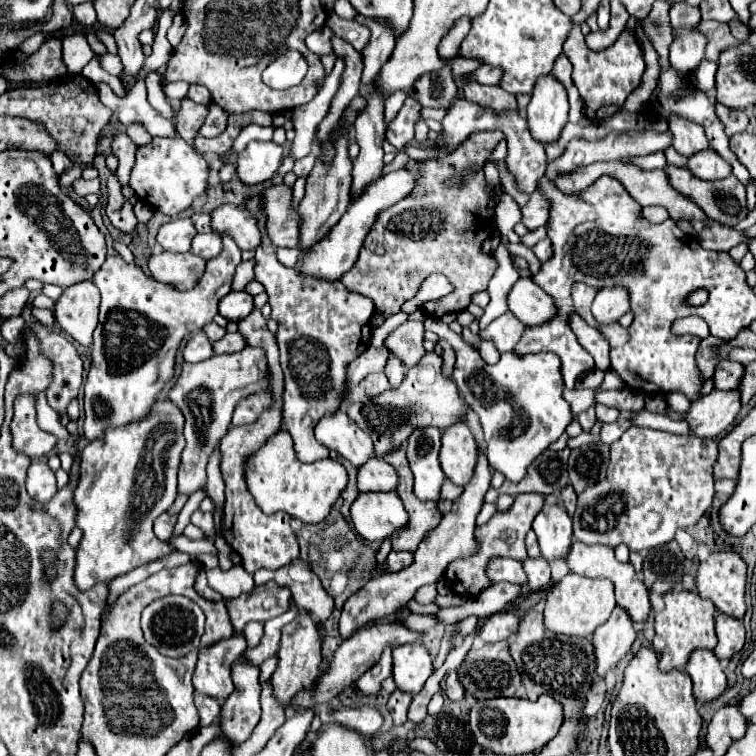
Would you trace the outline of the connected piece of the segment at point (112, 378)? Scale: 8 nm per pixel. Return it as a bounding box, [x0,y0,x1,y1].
[85,237,241,441]

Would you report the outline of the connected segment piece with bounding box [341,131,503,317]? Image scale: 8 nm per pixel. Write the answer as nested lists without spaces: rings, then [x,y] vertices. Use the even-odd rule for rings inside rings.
[[[499,131],[473,133],[467,141],[463,141],[459,145],[459,149],[455,149],[445,159],[432,159],[423,163],[411,159],[403,151],[398,152],[394,160],[383,169],[383,175],[399,169],[411,169],[411,171],[419,171],[421,179],[417,181],[417,187],[411,191],[411,195],[407,195],[399,203],[395,203],[391,209],[379,213],[375,225],[371,227],[371,231],[365,239],[365,245],[359,253],[357,263],[343,275],[341,283],[351,291],[371,297],[375,301],[375,307],[383,309],[385,315],[393,315],[401,309],[401,305],[405,301],[415,297],[421,281],[429,273],[443,273],[455,289],[447,297],[435,301],[435,317],[443,317],[447,313],[459,313],[459,311],[467,309],[471,295],[475,291],[485,291],[489,279],[497,271],[497,259],[491,253],[483,253],[483,243],[489,239],[489,233],[475,233],[475,231],[477,231],[477,225],[481,219],[481,211],[487,209],[487,205],[489,205],[489,197],[485,193],[487,183],[485,183],[483,167],[485,167],[485,161],[489,159],[491,151],[495,149],[495,145],[501,139],[503,139],[503,133],[499,133]],[[463,171],[465,171],[463,183],[449,185],[449,181],[459,177],[459,173],[463,173]]]

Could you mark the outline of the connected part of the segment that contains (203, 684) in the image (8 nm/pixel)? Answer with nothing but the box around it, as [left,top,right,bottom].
[193,633,247,699]

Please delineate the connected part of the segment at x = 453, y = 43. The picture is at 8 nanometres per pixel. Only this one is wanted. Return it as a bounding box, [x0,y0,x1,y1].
[437,19,471,59]

